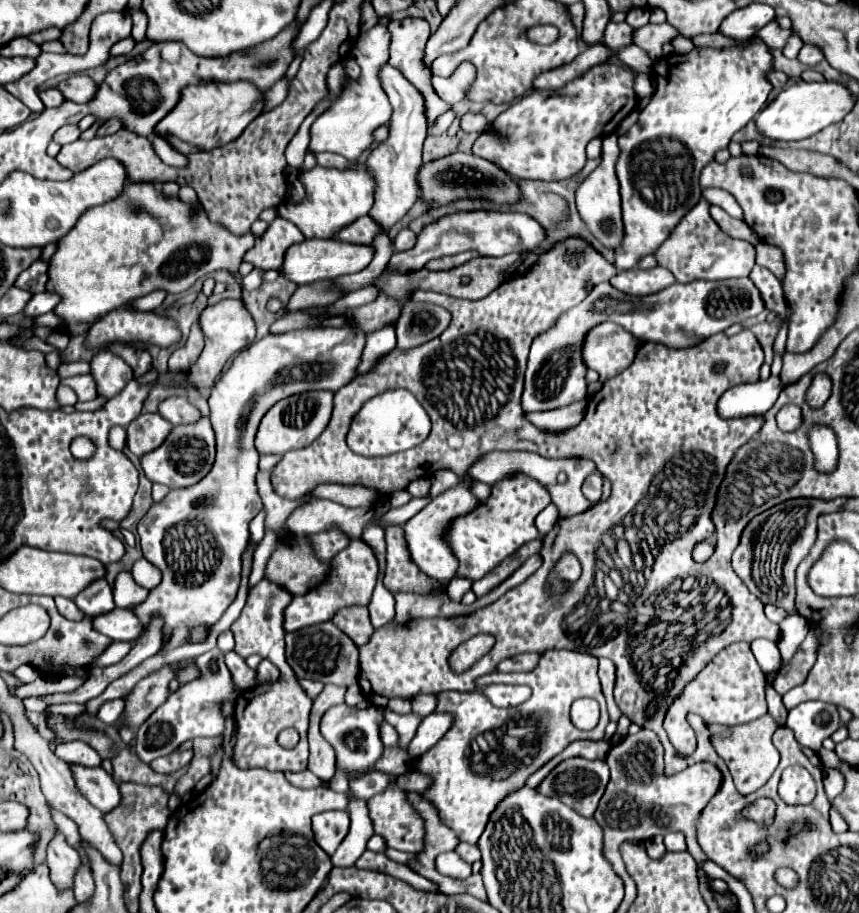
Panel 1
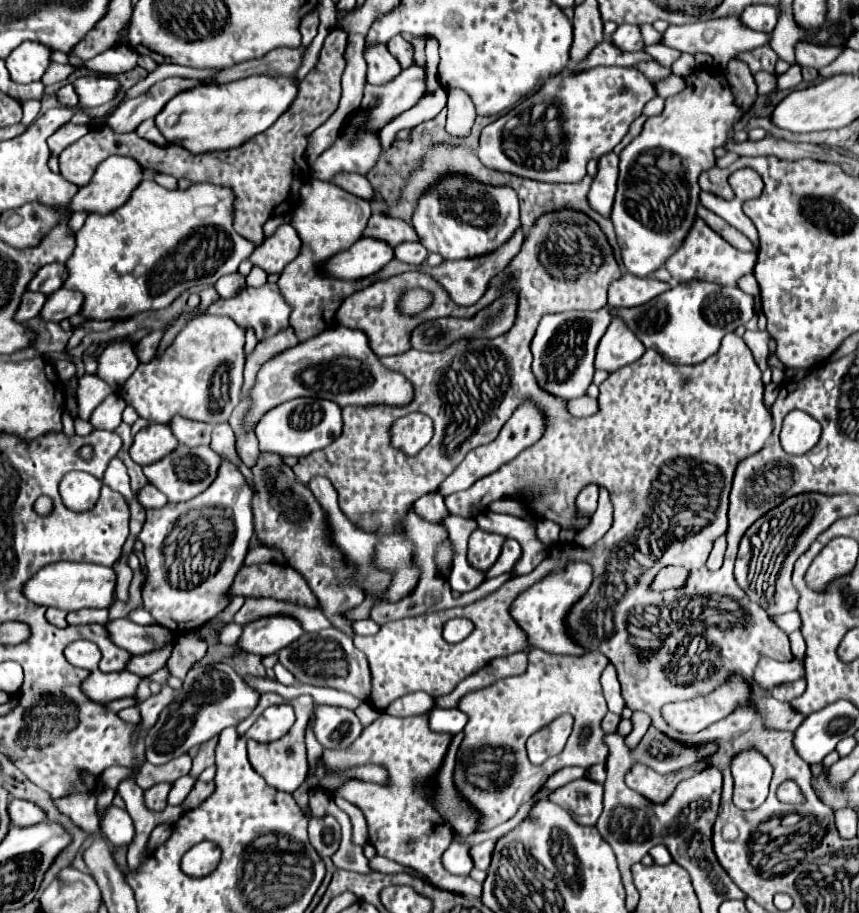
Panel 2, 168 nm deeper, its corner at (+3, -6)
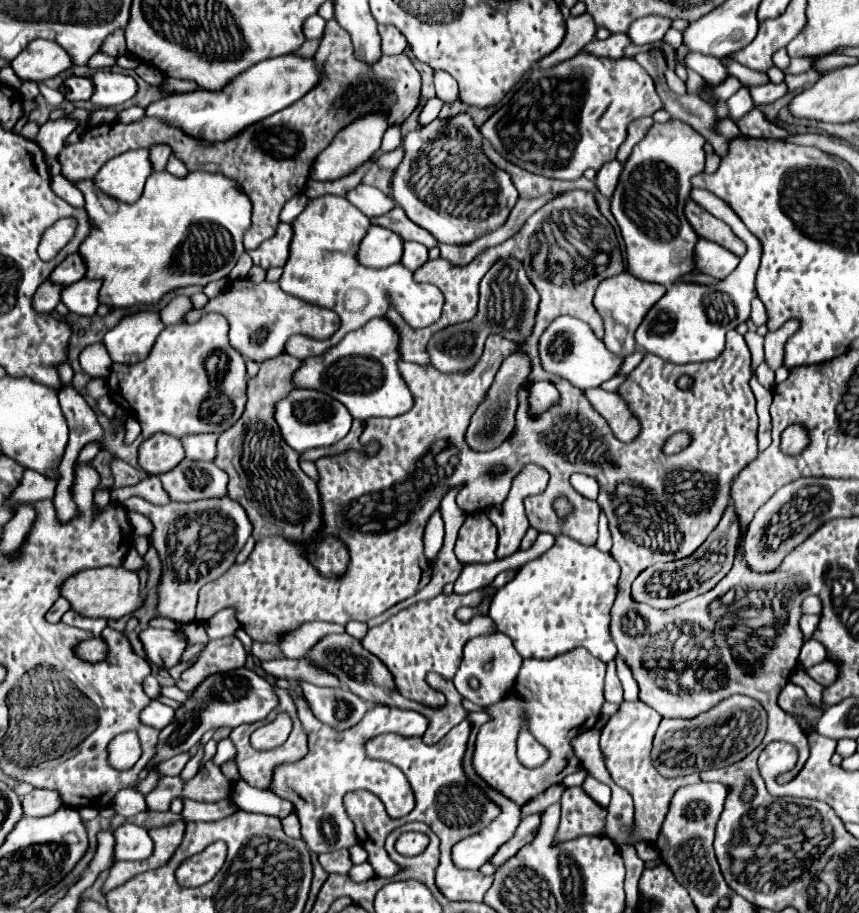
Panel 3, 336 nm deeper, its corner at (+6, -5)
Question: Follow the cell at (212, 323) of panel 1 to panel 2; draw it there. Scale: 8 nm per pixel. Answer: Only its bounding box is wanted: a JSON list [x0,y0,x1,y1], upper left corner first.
[119,315,245,425]

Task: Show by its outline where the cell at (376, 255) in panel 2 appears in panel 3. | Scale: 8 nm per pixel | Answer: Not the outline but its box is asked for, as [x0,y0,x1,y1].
[358,224,404,268]

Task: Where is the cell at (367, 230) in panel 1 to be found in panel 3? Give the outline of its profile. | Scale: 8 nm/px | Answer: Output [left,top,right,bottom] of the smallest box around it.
[372,206,438,248]

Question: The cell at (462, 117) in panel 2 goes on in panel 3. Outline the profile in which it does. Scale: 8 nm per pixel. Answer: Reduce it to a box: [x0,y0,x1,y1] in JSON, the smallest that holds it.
[434,70,458,102]

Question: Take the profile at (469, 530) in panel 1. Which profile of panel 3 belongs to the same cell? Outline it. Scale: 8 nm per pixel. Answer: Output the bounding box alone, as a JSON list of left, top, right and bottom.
[454,512,498,564]

